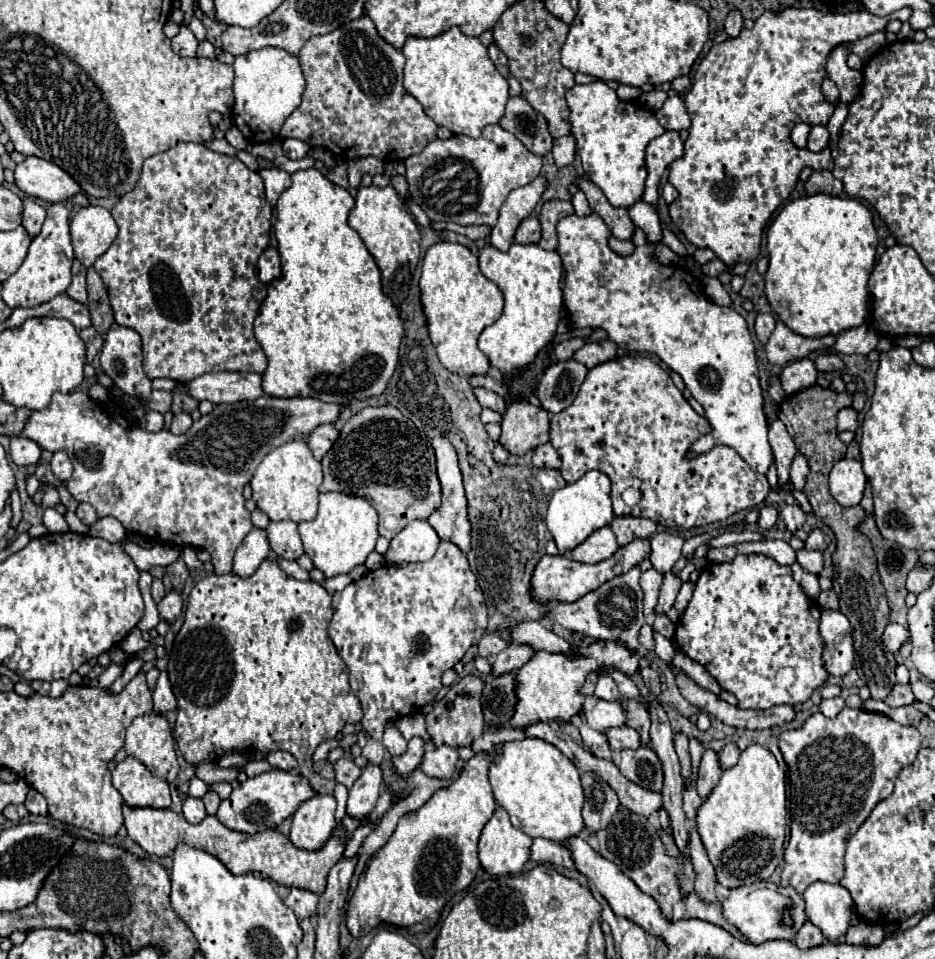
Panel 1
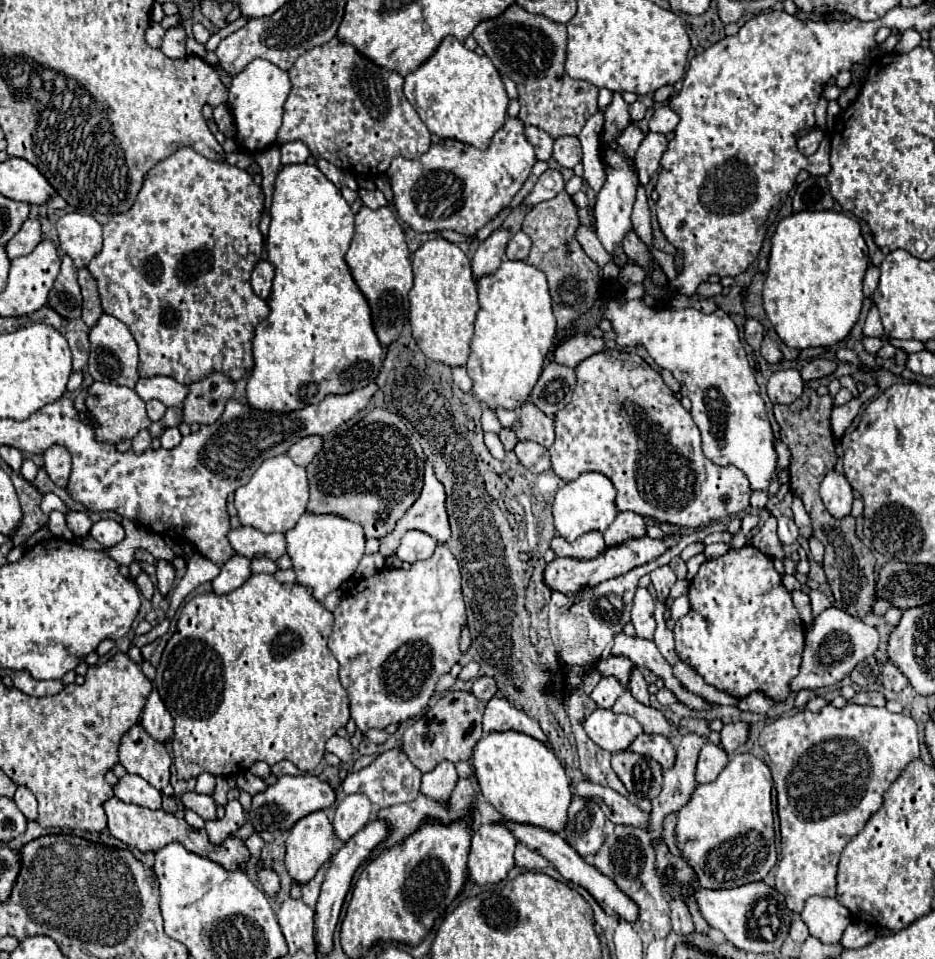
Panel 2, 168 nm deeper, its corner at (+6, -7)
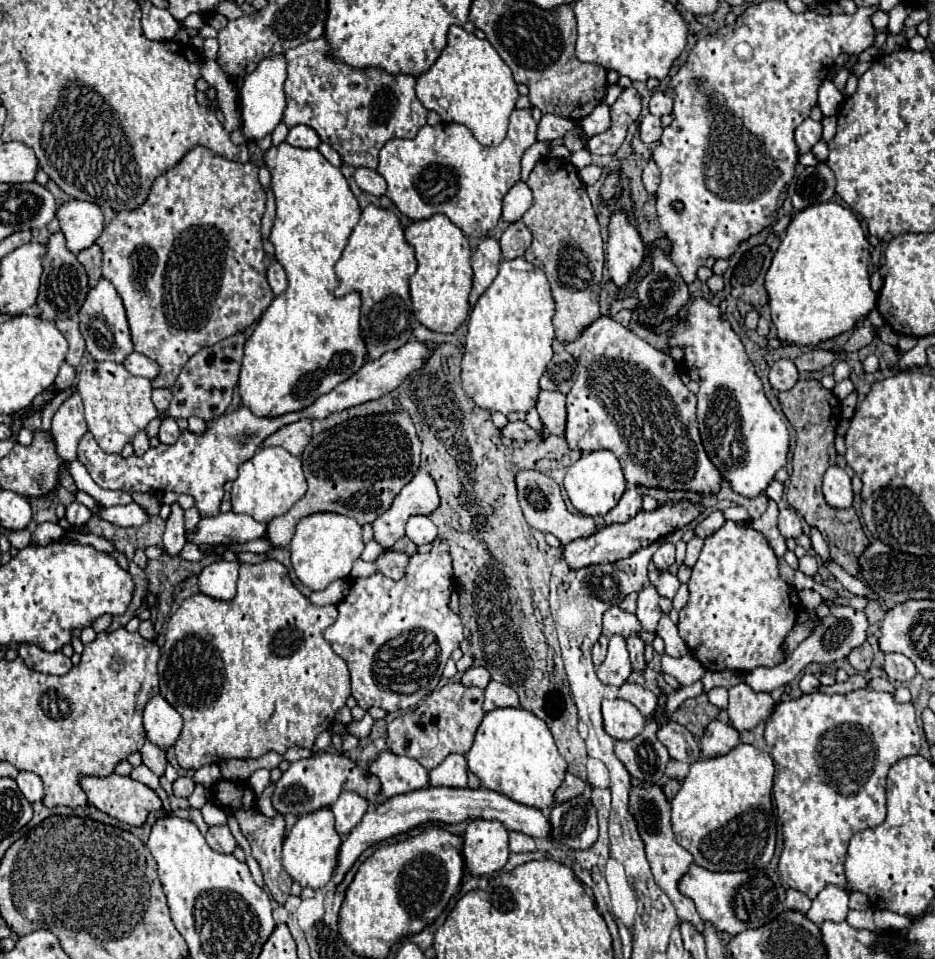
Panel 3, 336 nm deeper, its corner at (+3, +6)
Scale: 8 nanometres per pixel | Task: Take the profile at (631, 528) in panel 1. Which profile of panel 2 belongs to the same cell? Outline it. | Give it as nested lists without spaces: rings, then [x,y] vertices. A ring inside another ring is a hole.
[[[619,511],[615,521],[603,531],[605,545],[619,545],[627,539],[643,537],[645,535],[645,519],[633,511]]]

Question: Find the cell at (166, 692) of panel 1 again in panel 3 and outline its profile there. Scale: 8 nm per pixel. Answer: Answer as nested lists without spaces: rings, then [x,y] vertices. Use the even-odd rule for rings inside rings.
[[[156,694],[144,708],[144,730],[150,742],[166,750],[180,736],[182,716],[162,698],[162,694]]]

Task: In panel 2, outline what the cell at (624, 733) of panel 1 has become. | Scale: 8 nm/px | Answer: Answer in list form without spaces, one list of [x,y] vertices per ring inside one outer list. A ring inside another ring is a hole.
[[[643,733],[643,735],[639,735],[639,739],[635,739],[635,743],[631,743],[629,751],[653,757],[655,761],[659,761],[663,765],[663,769],[669,769],[675,763],[675,747],[663,735],[647,735],[647,733]]]

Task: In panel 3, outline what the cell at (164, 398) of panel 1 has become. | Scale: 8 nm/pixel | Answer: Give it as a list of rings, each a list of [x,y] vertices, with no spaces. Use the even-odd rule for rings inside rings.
[[[154,388],[152,400],[154,400],[154,404],[156,404],[158,410],[168,410],[168,404],[172,400],[172,392],[166,390],[166,388]]]

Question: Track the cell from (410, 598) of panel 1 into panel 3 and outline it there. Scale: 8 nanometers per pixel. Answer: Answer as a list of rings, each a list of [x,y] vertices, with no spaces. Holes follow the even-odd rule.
[[[436,538],[432,542],[430,552],[410,556],[400,580],[392,580],[382,572],[376,572],[368,578],[358,578],[352,582],[348,596],[338,604],[338,618],[330,628],[326,628],[324,638],[330,642],[332,650],[348,664],[352,678],[352,696],[356,698],[358,706],[364,710],[378,706],[386,712],[408,710],[438,686],[450,654],[464,640],[464,626],[460,618],[450,610],[450,596],[454,588],[456,584],[450,546],[446,546],[442,538]]]

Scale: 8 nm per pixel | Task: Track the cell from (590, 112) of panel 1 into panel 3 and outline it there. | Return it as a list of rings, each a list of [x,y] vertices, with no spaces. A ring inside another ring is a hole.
[[[618,208],[608,222],[606,266],[616,286],[624,286],[644,258],[644,244],[638,230],[628,222],[628,210]]]

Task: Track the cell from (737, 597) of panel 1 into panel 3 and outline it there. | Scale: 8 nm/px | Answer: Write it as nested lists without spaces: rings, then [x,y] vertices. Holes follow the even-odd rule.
[[[728,520],[720,530],[704,540],[704,548],[700,552],[698,562],[692,568],[692,578],[688,582],[690,598],[688,604],[680,610],[678,632],[682,640],[688,644],[692,656],[712,672],[738,672],[748,674],[758,666],[778,666],[784,662],[786,652],[782,648],[788,632],[798,620],[800,598],[796,590],[780,580],[778,576],[778,558],[766,538],[748,528],[744,522]]]

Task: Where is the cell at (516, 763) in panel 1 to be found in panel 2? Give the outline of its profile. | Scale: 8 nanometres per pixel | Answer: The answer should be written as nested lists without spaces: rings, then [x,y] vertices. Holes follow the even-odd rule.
[[[493,731],[483,735],[475,745],[471,767],[481,795],[505,821],[531,823],[555,833],[563,831],[571,803],[571,787],[561,761],[545,743],[519,731]]]

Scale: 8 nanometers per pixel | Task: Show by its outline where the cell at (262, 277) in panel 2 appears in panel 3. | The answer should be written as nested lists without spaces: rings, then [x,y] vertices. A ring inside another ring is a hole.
[[[276,260],[270,262],[270,266],[268,266],[268,270],[266,270],[266,278],[268,278],[268,284],[270,284],[270,288],[272,288],[272,292],[274,292],[276,296],[282,294],[282,292],[286,290],[286,286],[288,286],[286,272],[284,272],[284,268],[282,268]]]

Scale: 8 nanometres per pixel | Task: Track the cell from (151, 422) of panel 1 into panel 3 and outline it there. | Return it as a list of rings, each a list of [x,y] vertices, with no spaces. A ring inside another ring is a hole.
[[[140,430],[140,432],[134,436],[134,440],[132,440],[132,446],[134,446],[134,454],[136,454],[136,456],[142,456],[142,454],[148,450],[148,446],[150,446],[148,434],[146,434],[144,430]]]

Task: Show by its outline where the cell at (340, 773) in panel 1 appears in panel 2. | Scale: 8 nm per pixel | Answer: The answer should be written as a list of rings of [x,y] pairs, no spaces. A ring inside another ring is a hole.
[[[391,749],[391,751],[381,753],[365,769],[349,773],[347,779],[343,781],[343,791],[345,793],[363,793],[369,797],[371,803],[385,809],[391,805],[413,801],[419,795],[419,785],[421,785],[421,771],[407,759],[407,755],[403,755],[403,751]]]

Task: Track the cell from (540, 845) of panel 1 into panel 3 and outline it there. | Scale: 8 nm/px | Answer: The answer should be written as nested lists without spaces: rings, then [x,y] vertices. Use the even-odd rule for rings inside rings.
[[[510,832],[510,852],[536,852],[536,842],[522,832]]]

